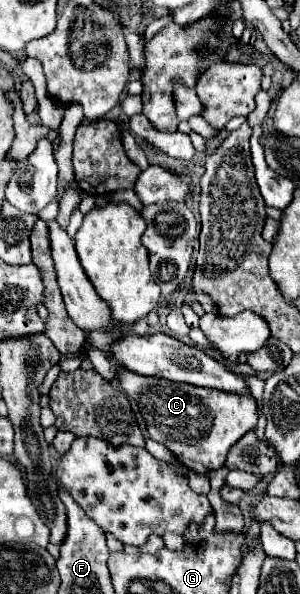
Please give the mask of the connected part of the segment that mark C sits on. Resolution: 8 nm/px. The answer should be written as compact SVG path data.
M119 369L119 379L125 393L137 401L147 423L149 437L163 443L183 467L195 473L207 475L221 469L231 445L237 443L247 431L255 429L259 419L257 401L251 393L239 395L165 379L137 377L135 373L125 373L125 369Z

